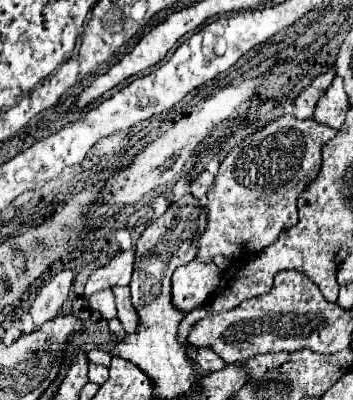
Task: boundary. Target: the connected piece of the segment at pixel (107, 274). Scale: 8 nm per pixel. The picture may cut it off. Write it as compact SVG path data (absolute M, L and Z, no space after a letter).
M129 249L120 251L111 264L101 266L99 270L95 270L89 278L89 282L85 284L85 298L105 290L105 288L113 288L113 286L129 286L131 282L131 272L133 272L133 260L135 260L135 251Z

